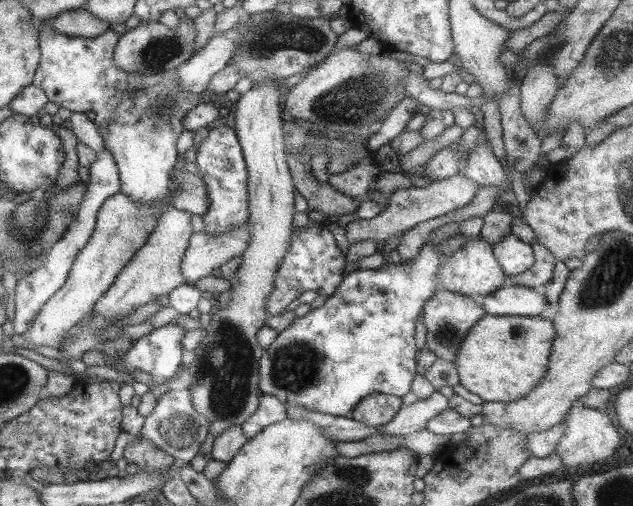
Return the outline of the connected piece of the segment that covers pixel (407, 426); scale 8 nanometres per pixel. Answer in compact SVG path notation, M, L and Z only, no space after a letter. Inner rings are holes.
M438 391L429 395L427 399L417 400L410 405L402 404L399 411L387 424L380 425L378 433L386 435L405 436L424 429L427 421L440 415L442 411L448 409L446 398Z

